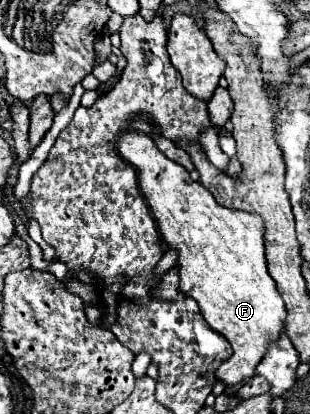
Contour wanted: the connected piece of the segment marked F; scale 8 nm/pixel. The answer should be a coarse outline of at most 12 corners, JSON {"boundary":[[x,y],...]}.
{"boundary":[[128,129],[180,291],[234,353],[216,377],[248,383],[284,333],[264,219],[220,205]]}

